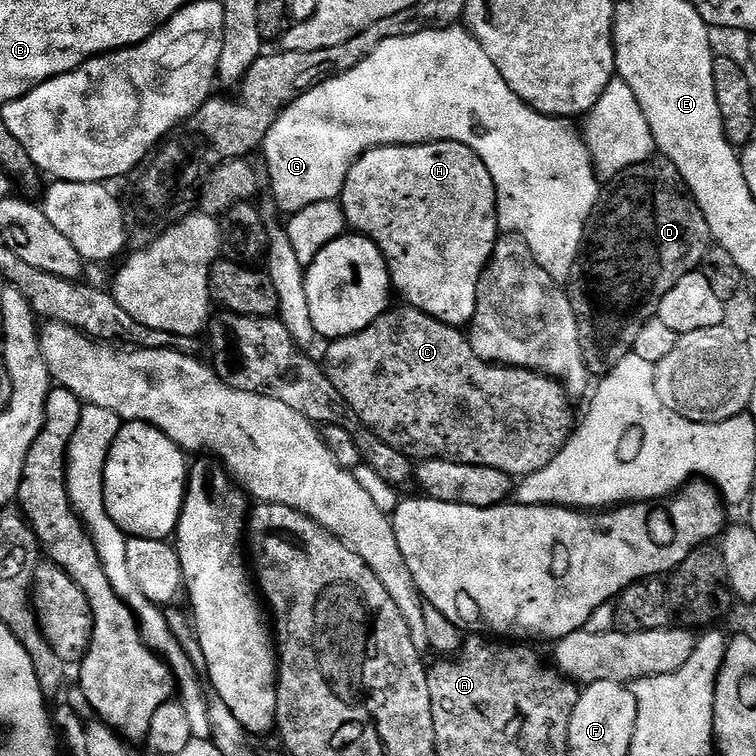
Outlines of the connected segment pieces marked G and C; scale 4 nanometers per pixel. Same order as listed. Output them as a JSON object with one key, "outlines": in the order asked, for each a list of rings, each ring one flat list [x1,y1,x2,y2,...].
{"outlines":[[[432,26,425,31,415,32,413,36,386,38,386,42,382,42,378,46,378,50,374,50,374,54,370,54,370,58,362,58,362,62,358,62,358,66,354,66,354,70,346,70,346,74,338,74,334,78,315,84,309,92,304,92,292,105,284,109,284,113,276,119,274,126,270,126,262,145,262,153,264,152,264,160,268,163,266,180,267,183,268,180,272,183,273,197,271,196,271,199,281,213,291,214,298,210,306,210,306,206,314,206,314,202,339,200,342,186,346,182,346,174,350,174,350,166,354,166,357,158,366,154,371,148,381,148,387,144,433,144,443,140,462,142,462,146,470,146,470,150,474,150,478,154,478,158,482,158,486,170,490,170,490,178,494,178,496,213,500,219,501,229,505,233,523,238,526,246,530,246,534,258,542,266,542,270,546,270,546,274,550,274,550,278,564,282,571,276,572,268,580,256,580,245,584,242,584,230,588,226,589,218,596,211,602,191,602,184,599,184,601,181,592,164,592,155,584,145,583,135,577,129,575,132,568,124,571,123,567,119,558,116,543,116,540,112,535,112,523,96,514,94,514,90,510,90,506,78,502,78,502,74,498,74,498,66,494,66,494,62,490,62,490,54,486,54,486,50,482,50,482,46,472,37,472,33,468,31,467,27]],[[407,306,389,307,387,312,376,319,366,330,358,334,344,336,341,340,331,341,327,345,328,353,322,359,323,367,326,369,330,382,342,394,349,408,356,413,363,424,375,434,383,444,387,444,393,450,409,448,416,455,416,458,430,458,444,460,455,460,458,463,468,463,474,466,493,467,494,470,504,471,506,475,513,478,523,478,550,466,554,458,564,449,564,443,574,431,574,419,572,420,572,404,567,392,565,392,559,380,552,380,548,376,542,376,538,372,531,372,525,368,510,368,502,364,488,364,470,346,467,335,461,329,438,322,430,314,426,314,417,308]]]}

